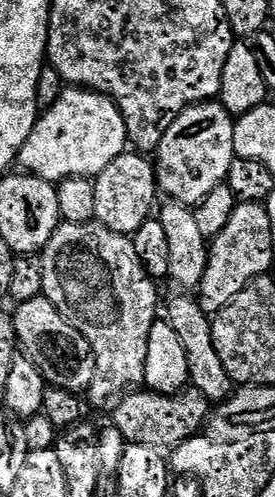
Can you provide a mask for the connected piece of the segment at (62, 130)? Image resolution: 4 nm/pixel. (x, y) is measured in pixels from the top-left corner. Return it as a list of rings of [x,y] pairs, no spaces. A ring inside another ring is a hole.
[[[68,85],[59,92],[53,107],[43,112],[36,120],[36,127],[30,133],[26,144],[29,165],[27,168],[34,173],[49,173],[48,171],[99,173],[102,169],[106,169],[106,165],[110,165],[110,161],[114,161],[114,157],[125,154],[128,146],[126,121],[111,95],[100,89]]]

